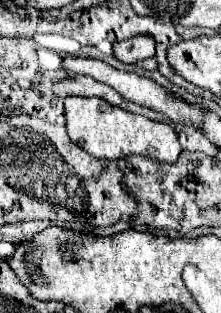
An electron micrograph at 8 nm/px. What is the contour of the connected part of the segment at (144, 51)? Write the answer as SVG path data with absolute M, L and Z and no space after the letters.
M141 34L123 42L115 42L113 48L115 48L117 60L125 64L135 64L149 56L155 56L155 40L149 34Z

